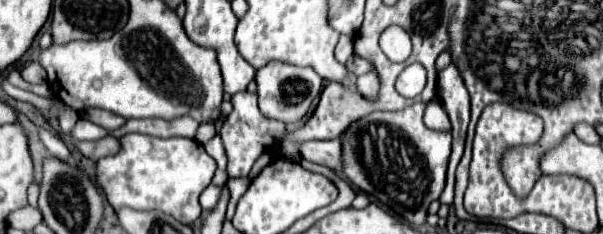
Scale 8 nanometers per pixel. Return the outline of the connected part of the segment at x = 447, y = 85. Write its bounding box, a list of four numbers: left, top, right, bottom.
[437,63,469,205]

